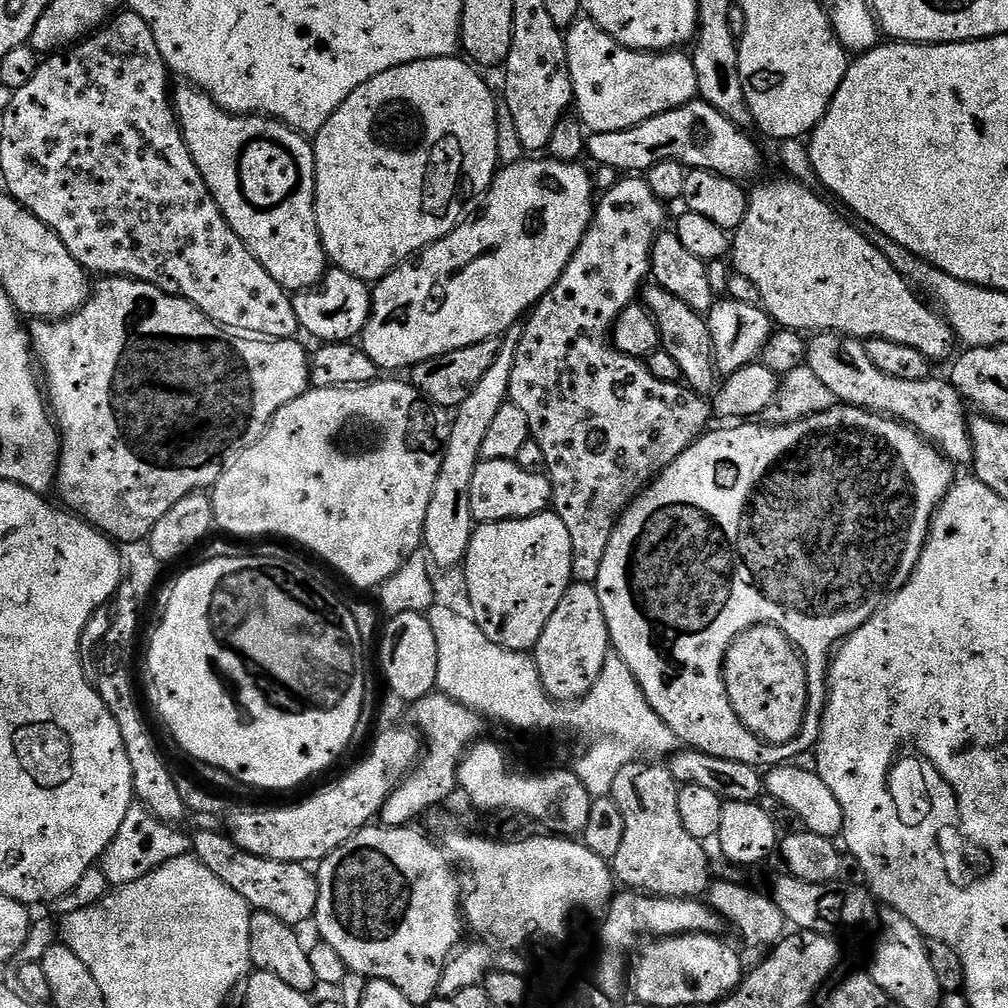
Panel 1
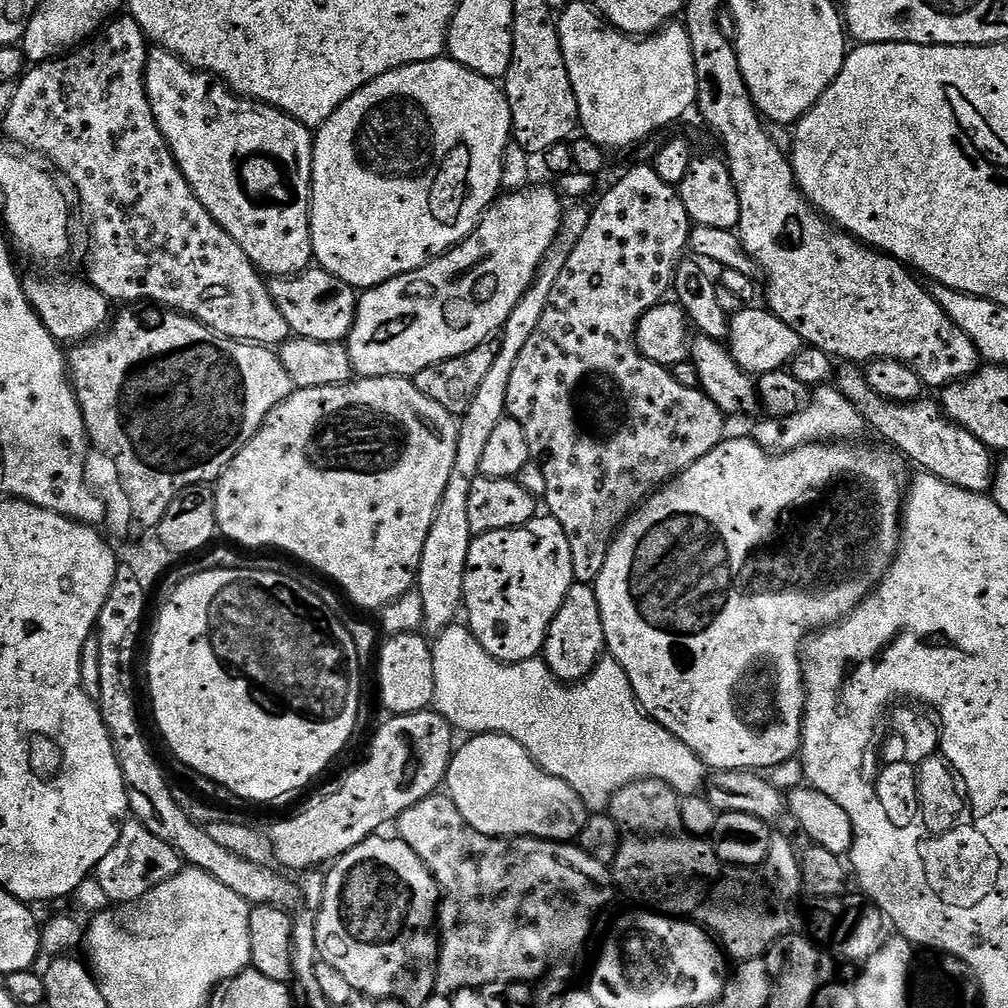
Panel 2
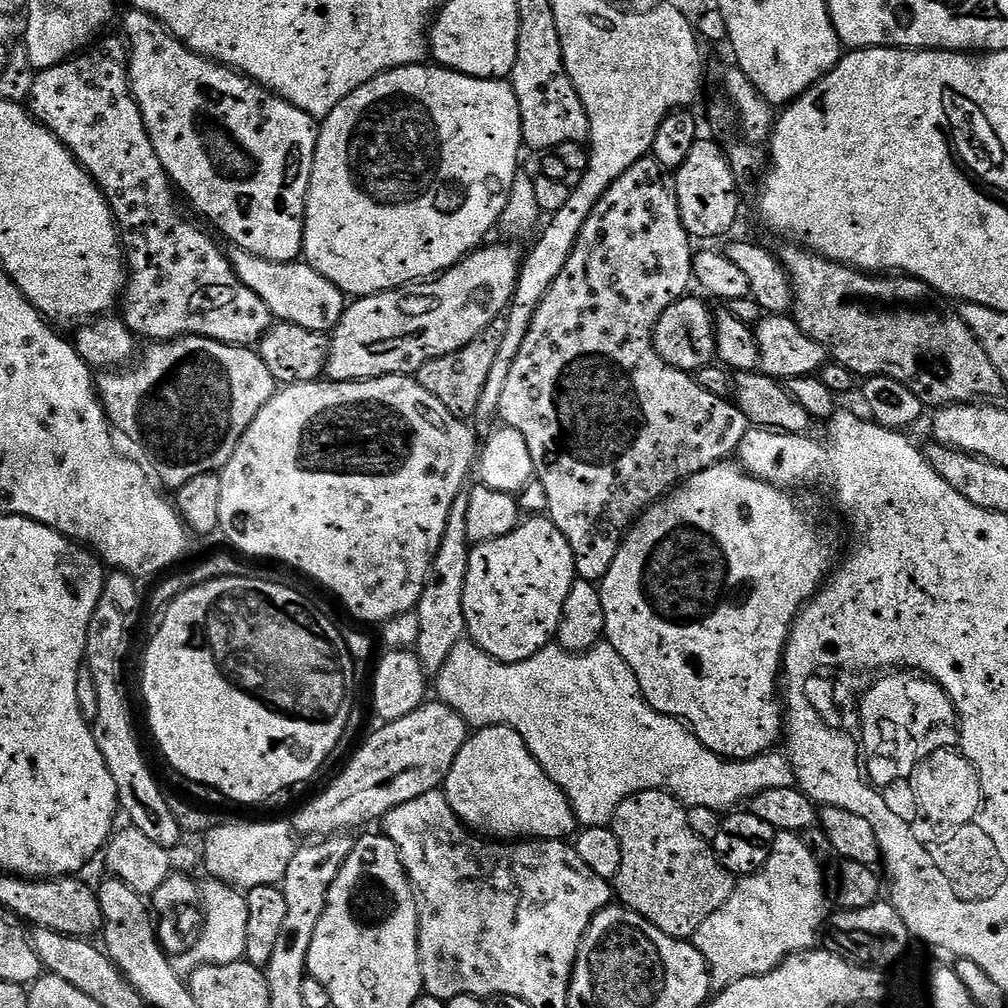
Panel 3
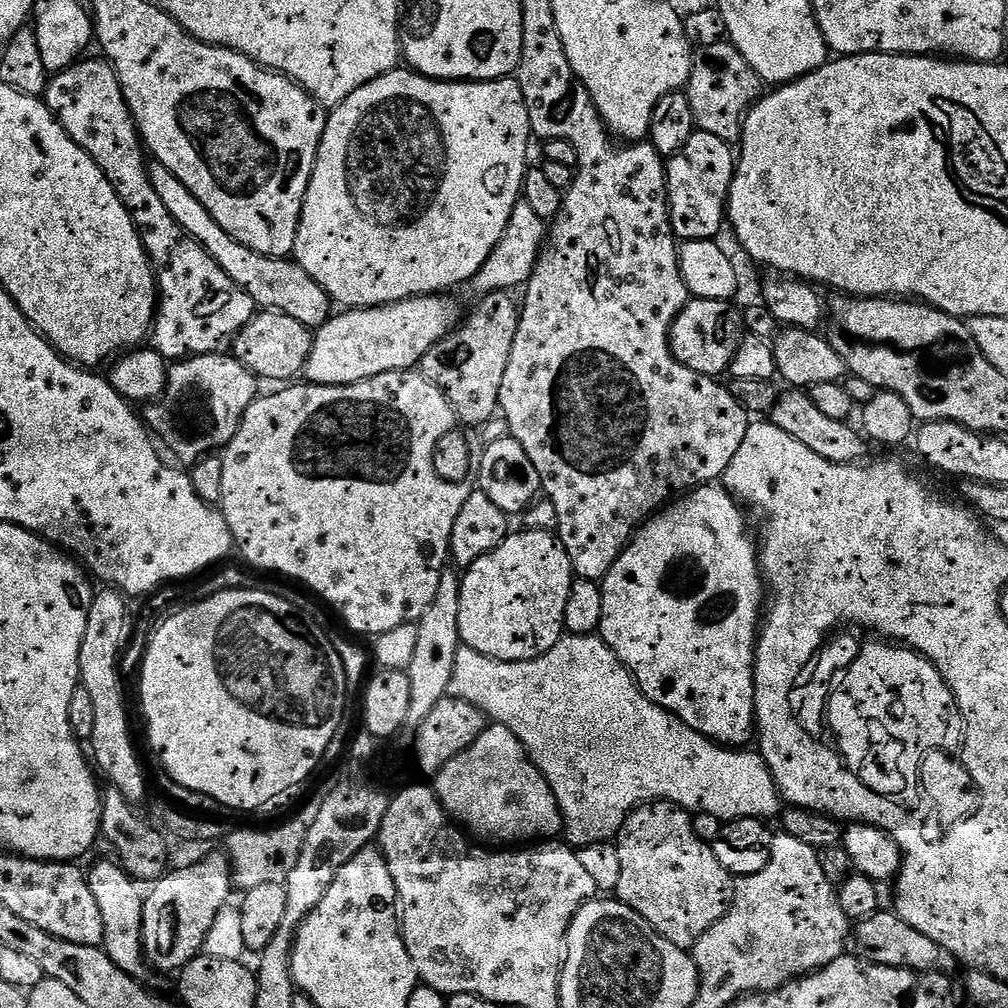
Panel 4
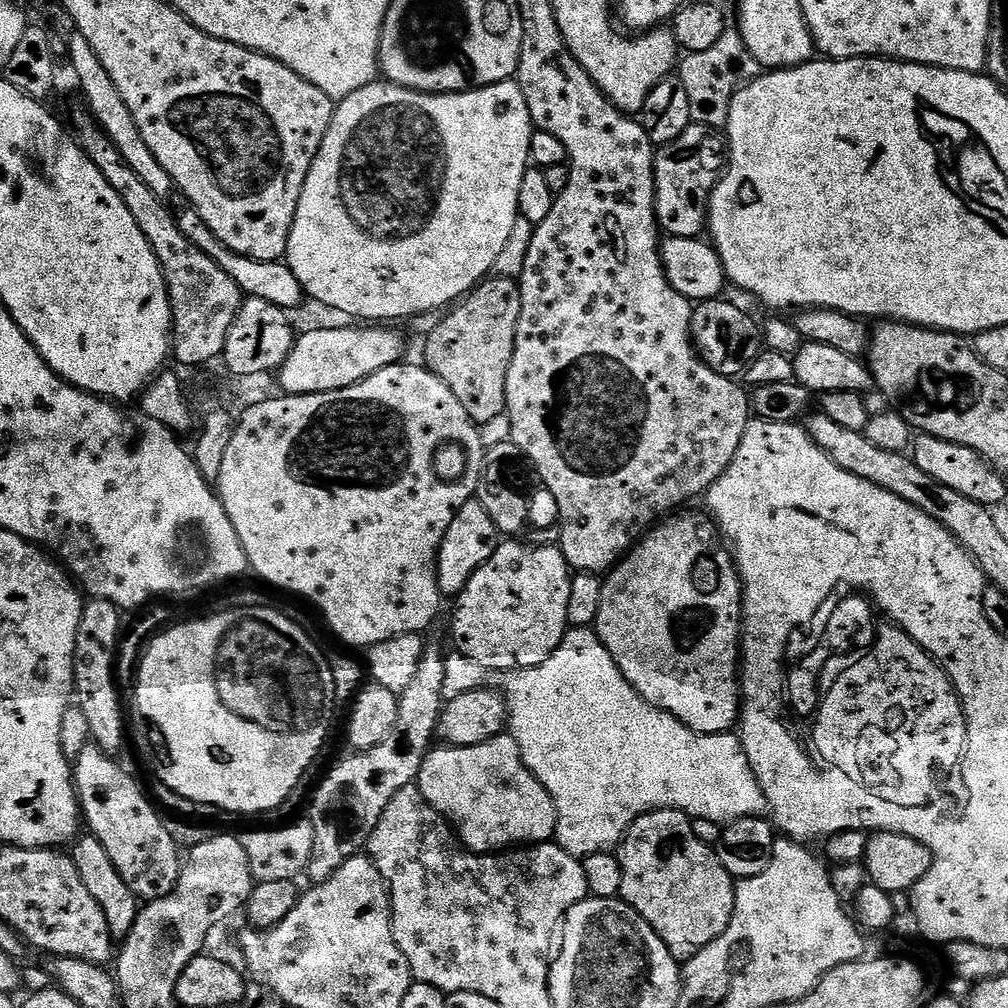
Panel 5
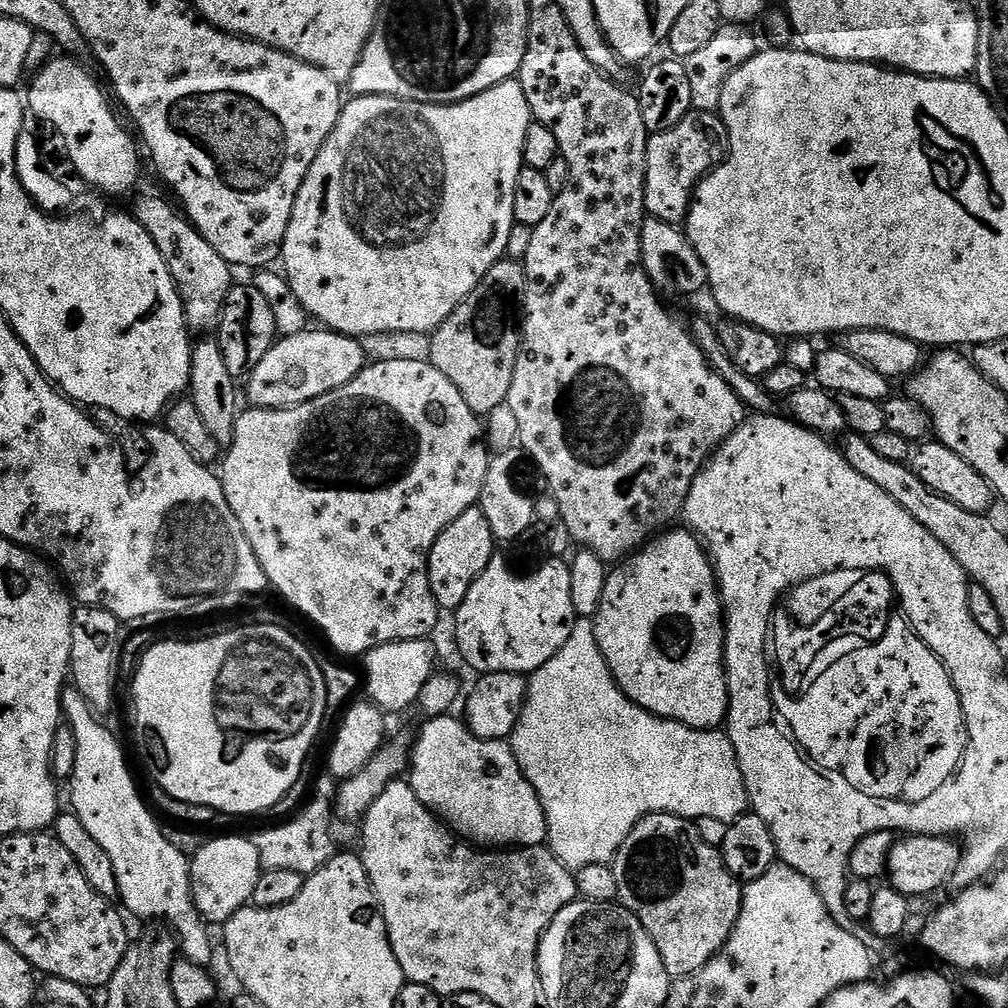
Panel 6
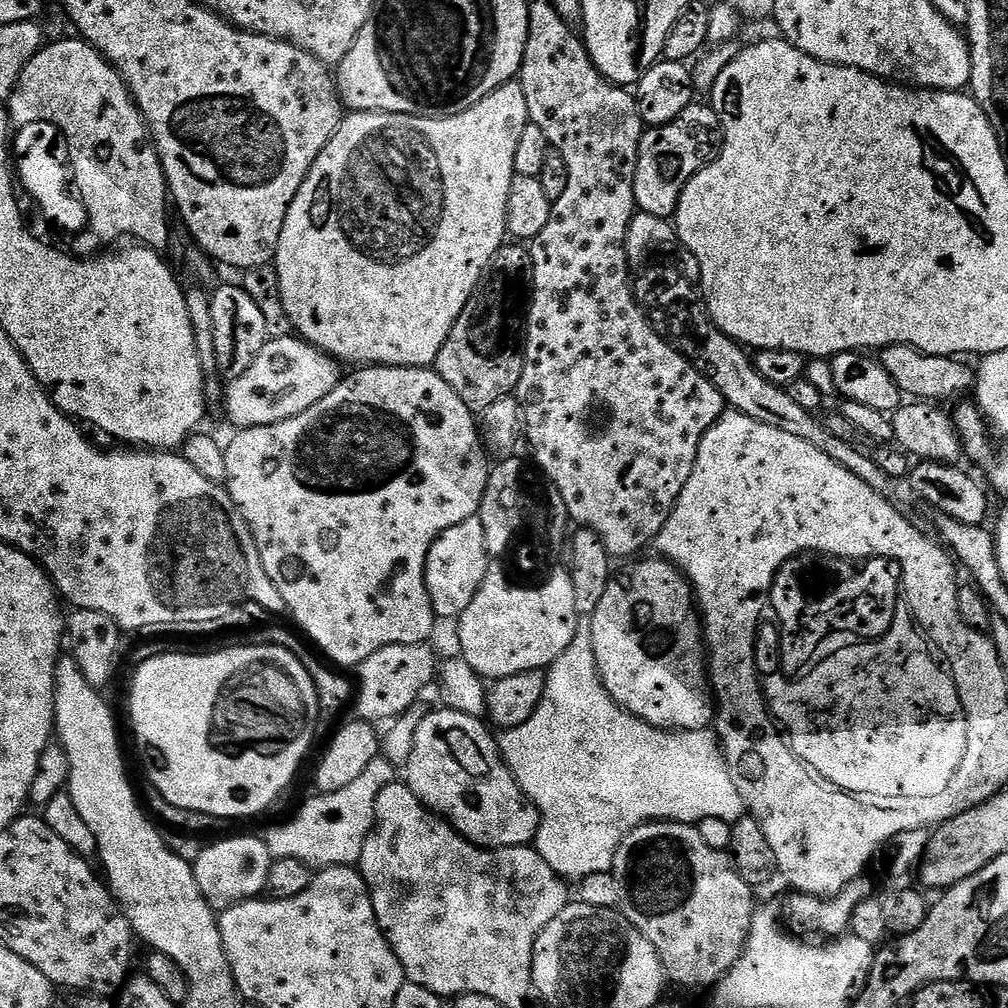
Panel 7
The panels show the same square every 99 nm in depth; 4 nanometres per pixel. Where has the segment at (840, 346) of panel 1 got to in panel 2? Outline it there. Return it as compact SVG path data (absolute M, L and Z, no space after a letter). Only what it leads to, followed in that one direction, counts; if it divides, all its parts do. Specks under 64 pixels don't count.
M859 367L841 368L844 369L841 372L839 369L838 372L840 391L856 407L865 425L869 429L873 428L881 436L879 439L899 452L905 461L913 465L916 463L927 475L936 476L962 490L987 493L991 489L994 475L993 453L981 440L974 438L970 430L948 419L935 399L921 398L911 402L887 400L868 385L868 377Z

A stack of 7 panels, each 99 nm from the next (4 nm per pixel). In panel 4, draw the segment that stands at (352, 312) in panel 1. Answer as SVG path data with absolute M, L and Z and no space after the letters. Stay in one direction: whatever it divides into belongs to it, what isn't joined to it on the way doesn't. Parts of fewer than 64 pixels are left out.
M153 159L149 163L148 173L150 186L154 186L158 198L162 198L166 210L170 210L174 222L178 222L184 233L198 242L198 246L202 246L202 250L206 250L206 254L210 254L210 258L222 266L222 270L226 270L230 282L250 294L257 309L290 314L290 318L298 318L302 326L313 330L321 328L333 315L334 305L326 290L322 290L322 286L318 286L318 282L314 282L314 278L310 278L310 274L306 274L306 270L302 270L295 259L263 256L250 250L250 246L242 246L242 242L230 238L230 234L226 234L226 230L214 222L210 210L206 210L206 206L202 206L202 202L198 202L198 198L194 198L194 194L190 194L190 190L186 190L186 186L182 186L177 176L170 174L162 162Z

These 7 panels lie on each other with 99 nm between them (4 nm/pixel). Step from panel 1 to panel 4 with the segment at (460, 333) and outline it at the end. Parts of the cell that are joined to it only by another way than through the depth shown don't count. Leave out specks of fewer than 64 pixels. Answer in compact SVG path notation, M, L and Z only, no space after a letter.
M437 294L435 296L415 296L409 300L402 302L394 302L386 306L378 306L377 308L353 308L351 310L341 311L339 314L333 315L322 325L321 328L315 329L312 337L312 349L310 350L310 358L308 364L305 366L303 375L306 377L307 383L310 384L357 384L363 380L374 378L378 374L386 374L387 372L402 372L405 370L412 370L419 365L420 359L423 358L427 352L437 344L442 338L446 338L448 333L461 323L462 311L460 312L460 304L455 300L455 295L452 294Z

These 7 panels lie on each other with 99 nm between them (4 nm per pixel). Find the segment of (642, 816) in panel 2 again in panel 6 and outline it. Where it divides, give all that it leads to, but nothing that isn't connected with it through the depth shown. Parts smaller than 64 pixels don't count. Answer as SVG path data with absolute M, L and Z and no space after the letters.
M653 812L644 817L622 842L611 863L614 879L618 881L616 900L630 910L642 922L642 926L654 938L658 954L666 966L669 977L689 976L706 966L726 946L730 934L740 917L742 906L741 881L730 874L720 850L706 846L702 834L698 834L695 823L683 816L671 816L665 812Z

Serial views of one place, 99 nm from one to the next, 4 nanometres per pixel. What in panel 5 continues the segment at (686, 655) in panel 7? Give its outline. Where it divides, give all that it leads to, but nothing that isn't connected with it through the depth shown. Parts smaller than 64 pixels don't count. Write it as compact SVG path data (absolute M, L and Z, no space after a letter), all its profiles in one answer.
M684 510L679 514L669 515L649 528L633 544L631 552L603 577L602 602L598 605L598 618L594 630L598 634L602 646L606 646L606 650L610 650L610 654L614 658L618 670L622 670L626 682L630 682L634 686L634 690L638 690L638 694L642 698L646 698L646 702L670 713L674 718L681 720L690 730L700 732L705 736L706 734L732 732L740 719L740 638L744 614L744 590L740 587L740 573L736 571L736 562L732 558L731 551L727 547L720 548L722 540L711 515L705 514L703 511L701 511L702 513L688 511Z

